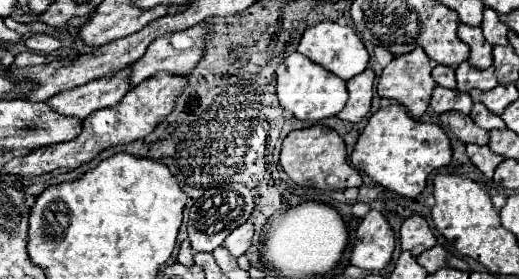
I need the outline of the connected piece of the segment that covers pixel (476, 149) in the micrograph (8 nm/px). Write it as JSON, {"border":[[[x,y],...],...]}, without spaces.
{"border":[[[469,144],[467,146],[467,156],[487,178],[493,178],[495,168],[503,162],[503,158],[493,154],[489,150],[489,146],[479,146],[479,144]]]}

